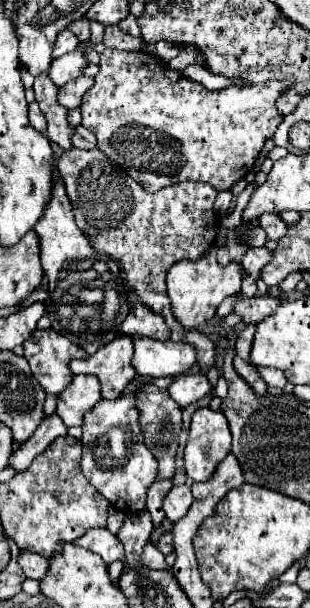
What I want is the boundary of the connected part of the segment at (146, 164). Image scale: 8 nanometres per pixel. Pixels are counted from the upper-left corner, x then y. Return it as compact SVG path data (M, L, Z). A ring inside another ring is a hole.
M112 50L100 54L100 72L94 86L82 98L82 126L92 130L98 148L120 168L126 170L146 192L158 192L176 182L206 182L214 190L230 190L252 168L266 142L272 138L282 114L276 110L276 98L290 82L270 80L258 86L228 86L224 90L208 90L198 82L188 80L182 72L172 70L158 56L144 50Z

